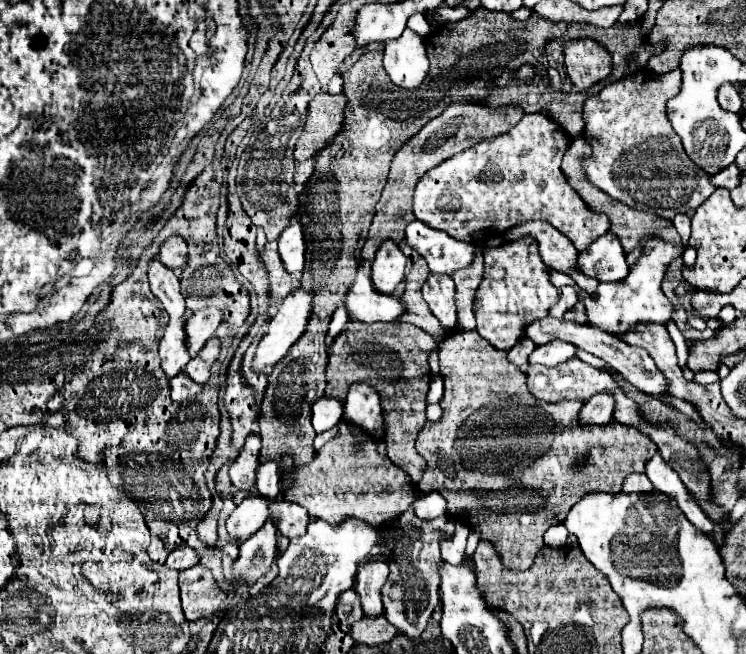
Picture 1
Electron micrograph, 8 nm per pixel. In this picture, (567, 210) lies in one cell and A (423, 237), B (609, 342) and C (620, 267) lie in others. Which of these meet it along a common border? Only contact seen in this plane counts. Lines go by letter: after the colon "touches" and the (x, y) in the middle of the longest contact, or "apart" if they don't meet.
A: touches (444, 231)
B: apart
C: touches (593, 241)

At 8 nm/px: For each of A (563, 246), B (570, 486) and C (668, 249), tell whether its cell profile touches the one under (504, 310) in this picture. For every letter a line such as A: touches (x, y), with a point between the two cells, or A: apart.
A: touches (538, 248)
B: touches (488, 341)
C: touches (551, 280)

